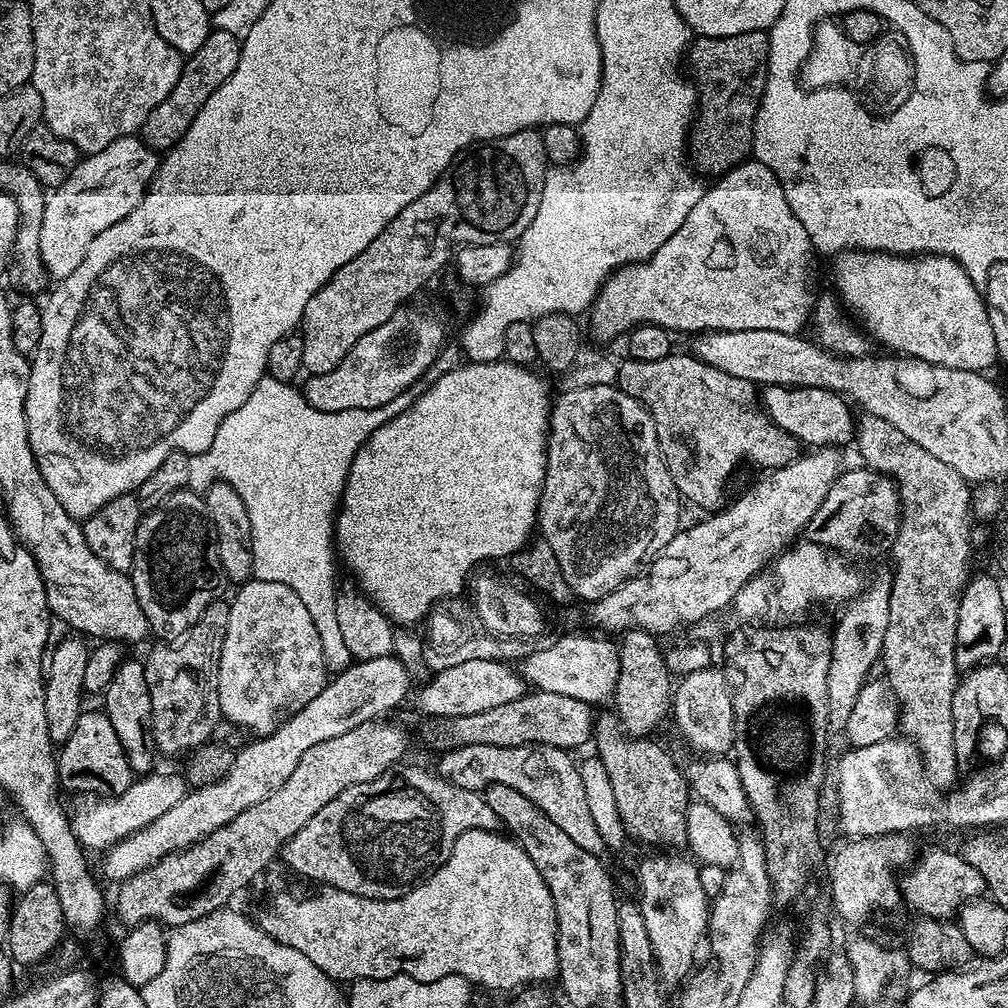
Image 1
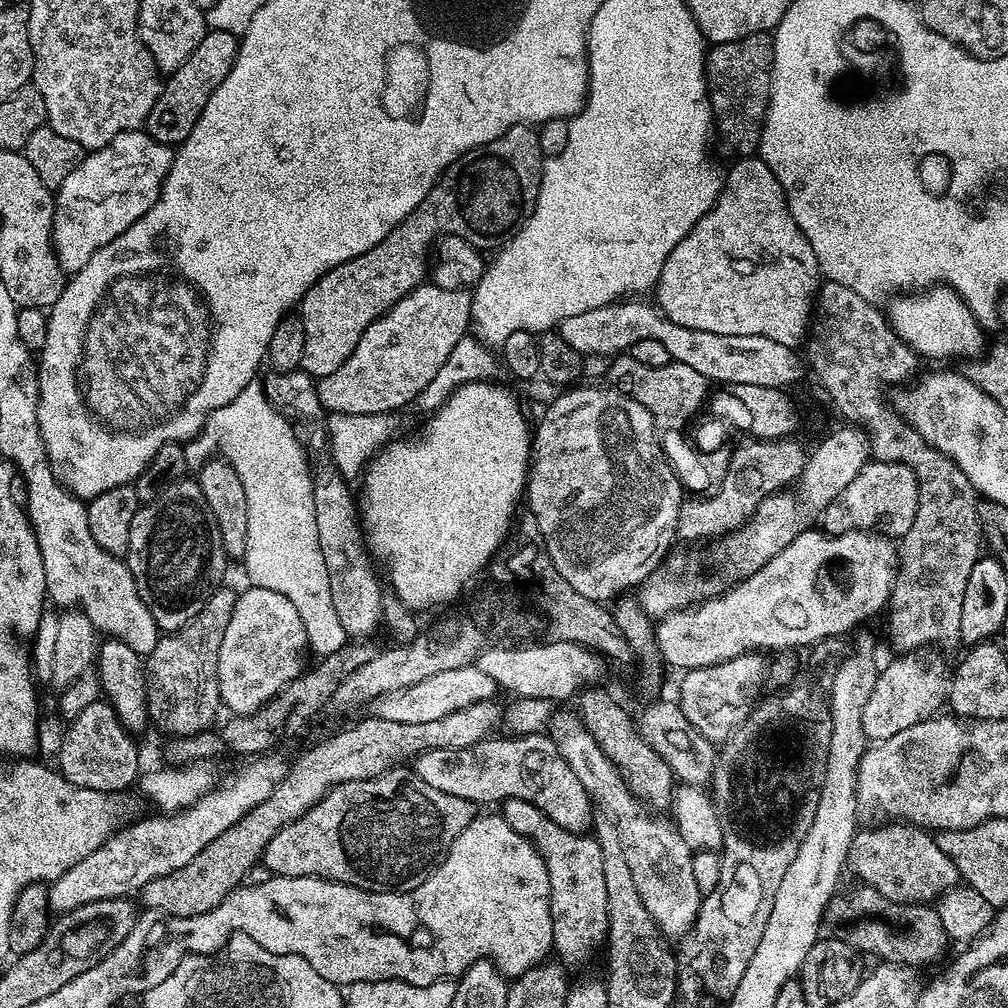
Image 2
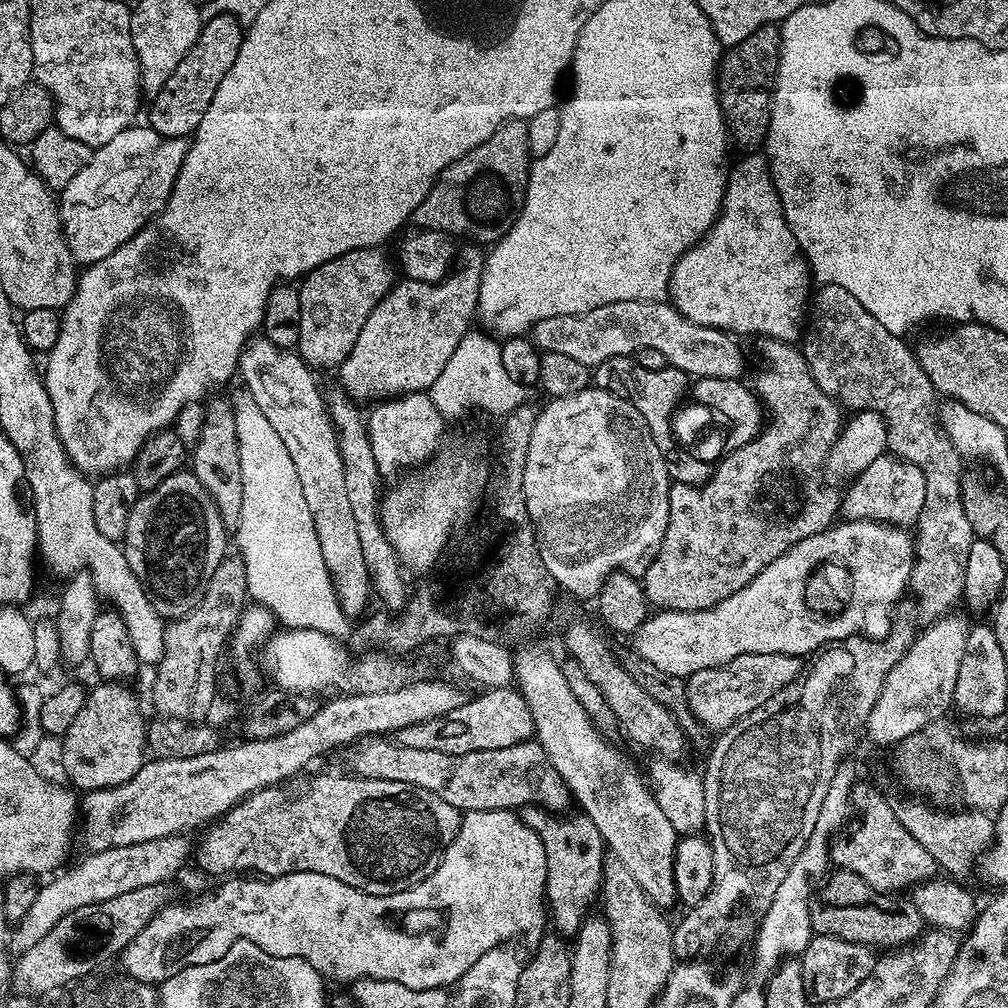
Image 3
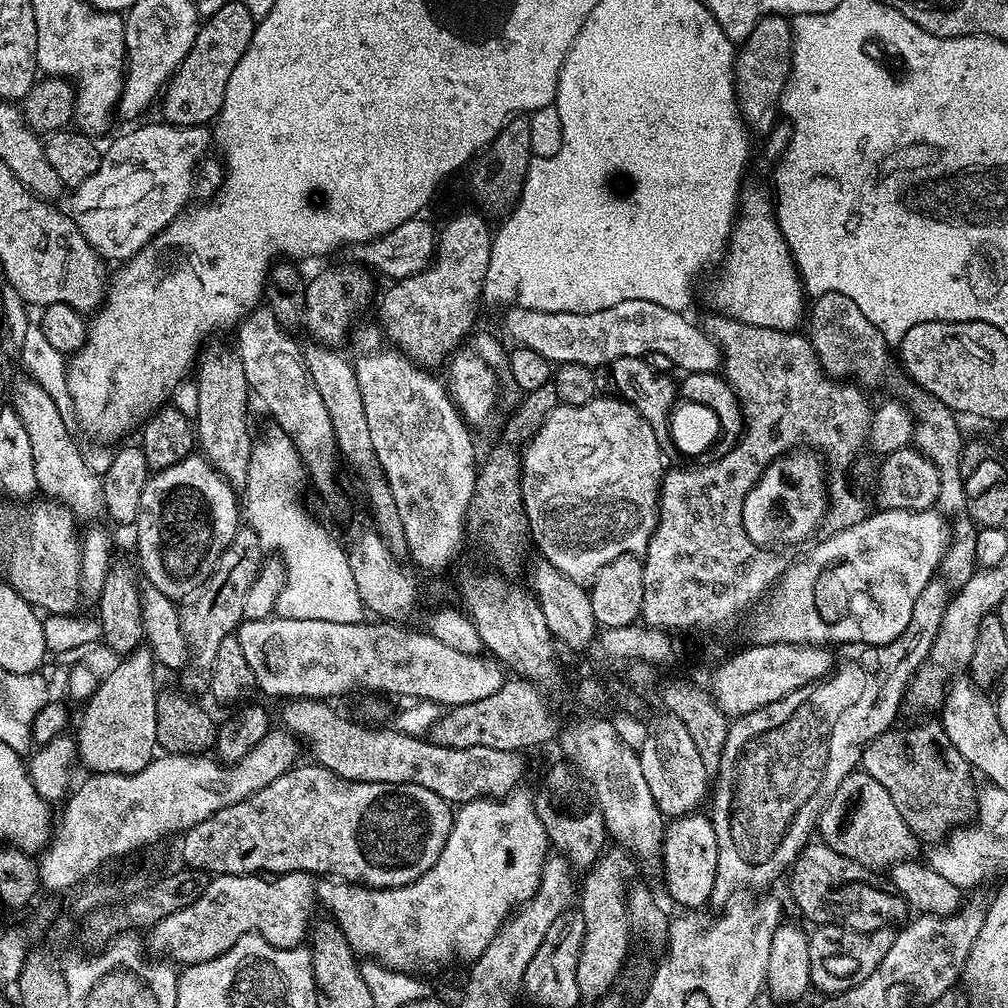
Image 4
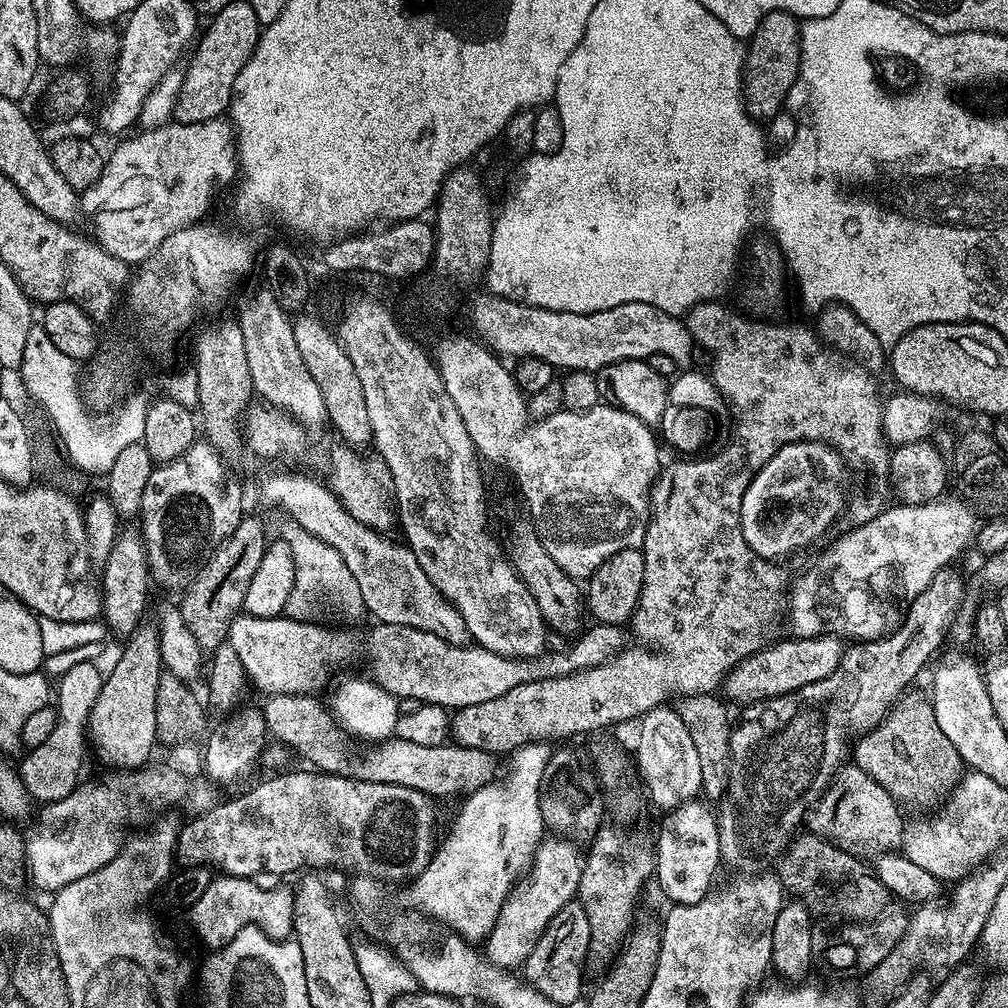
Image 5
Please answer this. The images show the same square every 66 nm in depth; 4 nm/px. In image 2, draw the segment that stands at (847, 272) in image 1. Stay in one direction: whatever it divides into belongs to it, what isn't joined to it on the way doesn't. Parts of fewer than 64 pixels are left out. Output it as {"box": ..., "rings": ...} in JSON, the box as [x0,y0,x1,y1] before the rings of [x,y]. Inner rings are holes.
{"box":[886,286,985,361],"rings":[[[933,286],[919,294],[897,295],[892,302],[893,304],[886,308],[889,324],[925,361],[948,360],[951,356],[976,358],[985,351],[985,329],[953,288]]]}

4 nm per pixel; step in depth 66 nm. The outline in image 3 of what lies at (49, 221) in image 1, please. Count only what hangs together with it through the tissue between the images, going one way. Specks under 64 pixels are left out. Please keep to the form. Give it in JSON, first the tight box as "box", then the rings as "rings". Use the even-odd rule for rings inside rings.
{"box":[58,126,189,266],"rings":[[[133,126],[122,130],[122,134],[114,134],[110,142],[95,149],[90,162],[78,174],[74,174],[74,178],[70,178],[58,196],[60,224],[64,228],[64,237],[68,239],[72,257],[84,266],[96,264],[130,242],[153,218],[159,216],[168,207],[178,170],[182,170],[189,147],[187,139],[175,140],[147,126]]]}

